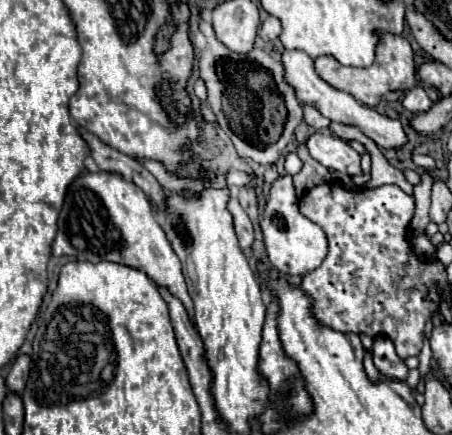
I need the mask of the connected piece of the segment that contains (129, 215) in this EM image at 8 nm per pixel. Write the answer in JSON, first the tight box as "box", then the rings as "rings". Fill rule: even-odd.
{"box":[52,173,194,319],"rings":[[[82,173],[70,187],[66,193],[66,201],[64,207],[60,211],[58,217],[58,235],[54,239],[52,245],[52,255],[68,255],[68,257],[76,257],[76,259],[84,259],[90,263],[100,263],[100,261],[112,261],[112,263],[120,263],[132,269],[140,269],[144,271],[158,287],[166,287],[174,297],[178,297],[182,301],[182,305],[186,307],[190,319],[194,317],[192,313],[192,299],[186,291],[186,283],[180,271],[180,261],[174,255],[162,227],[156,223],[154,215],[152,215],[152,207],[150,201],[146,199],[146,195],[142,193],[142,189],[138,189],[134,183],[124,181],[120,175],[114,173]]]}

